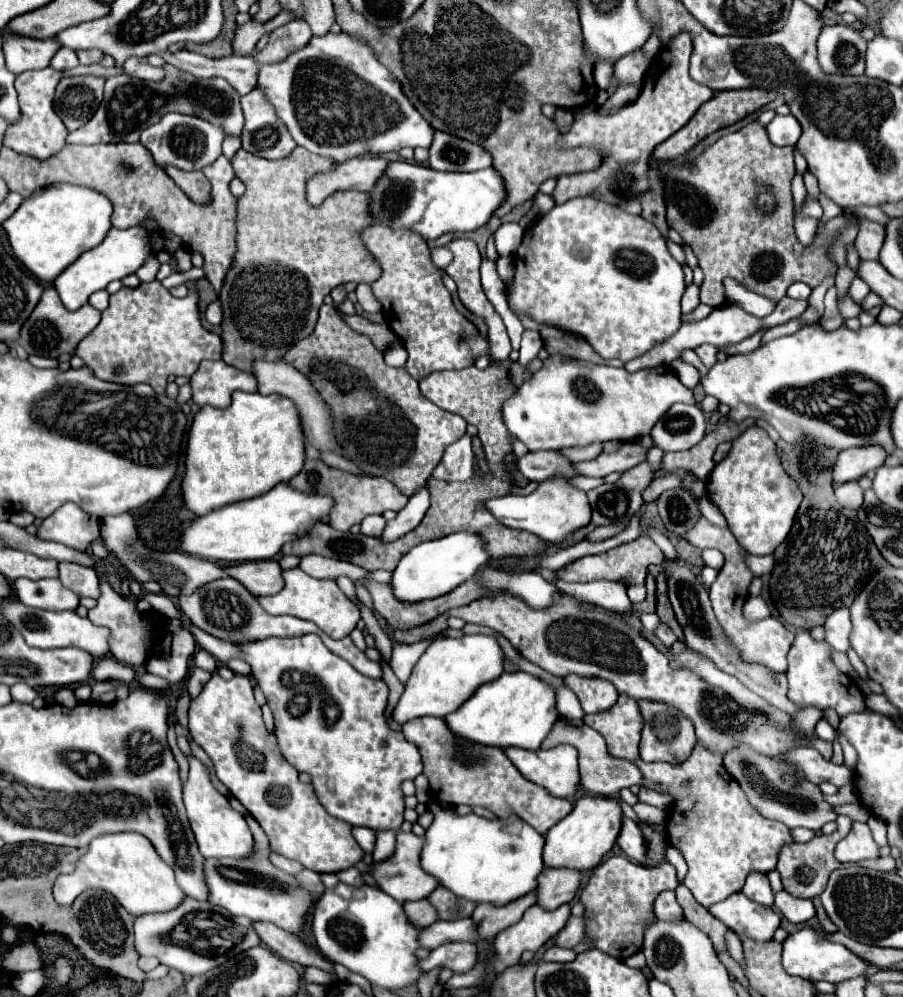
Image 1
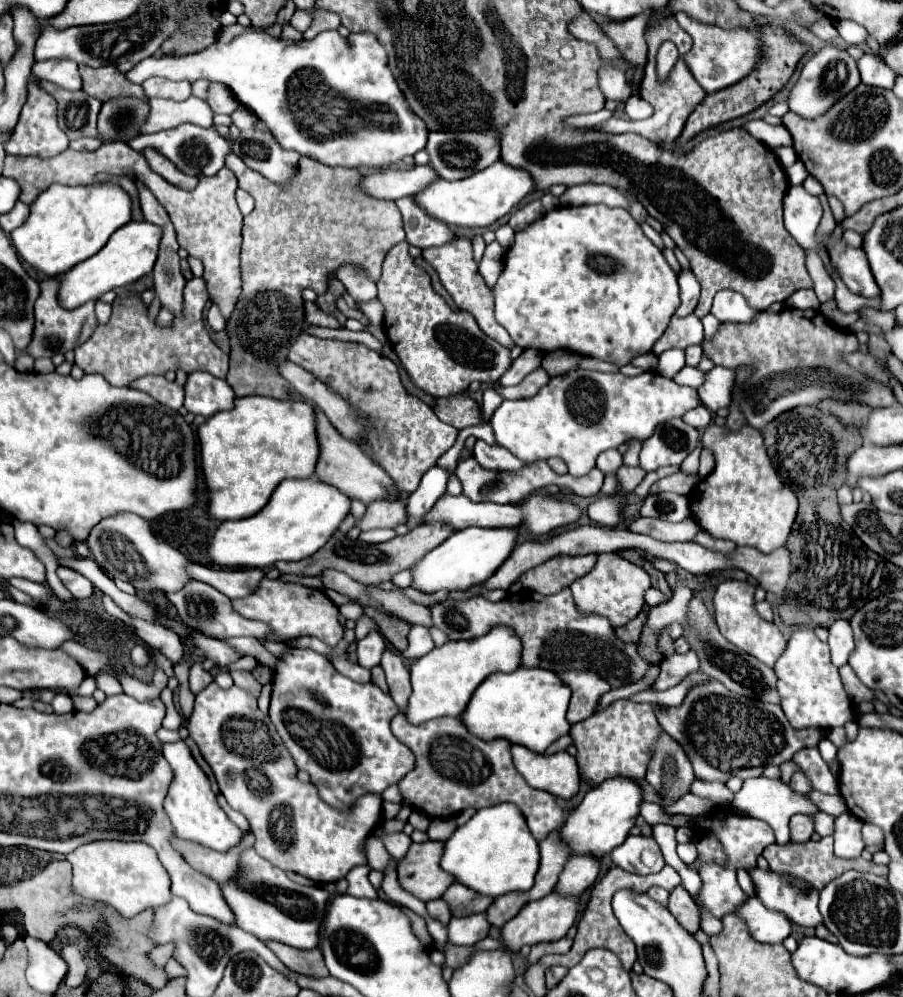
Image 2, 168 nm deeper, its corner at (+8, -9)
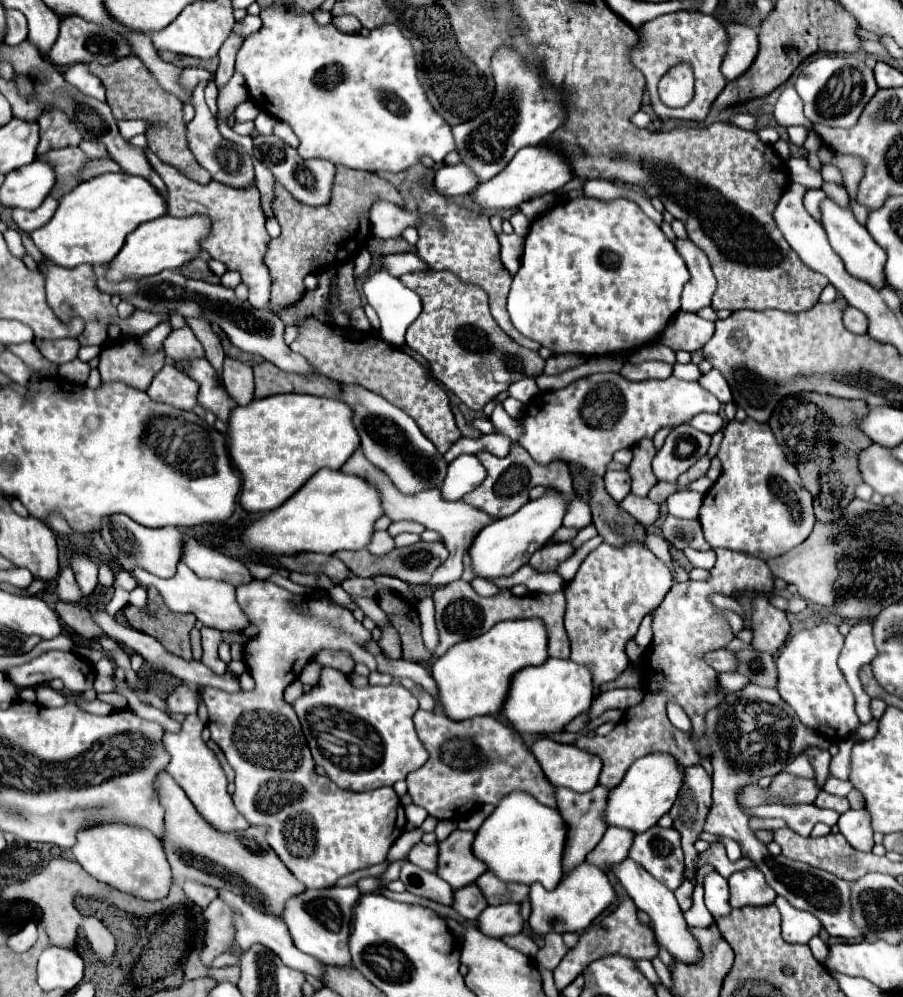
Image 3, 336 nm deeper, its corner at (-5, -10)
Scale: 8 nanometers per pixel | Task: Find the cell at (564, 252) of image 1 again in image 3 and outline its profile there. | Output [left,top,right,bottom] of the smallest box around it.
[507,197,689,357]

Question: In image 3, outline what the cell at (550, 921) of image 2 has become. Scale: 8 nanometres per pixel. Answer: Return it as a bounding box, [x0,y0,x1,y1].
[529,863,615,937]

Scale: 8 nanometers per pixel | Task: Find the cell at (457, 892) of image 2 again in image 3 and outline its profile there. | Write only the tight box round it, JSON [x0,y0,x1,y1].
[475,871,529,905]

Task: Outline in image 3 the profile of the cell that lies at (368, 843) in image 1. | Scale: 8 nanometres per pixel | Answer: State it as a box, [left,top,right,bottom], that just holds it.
[399,861,453,905]

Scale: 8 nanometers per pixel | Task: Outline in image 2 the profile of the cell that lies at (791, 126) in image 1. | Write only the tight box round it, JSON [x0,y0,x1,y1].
[742,120,792,150]

